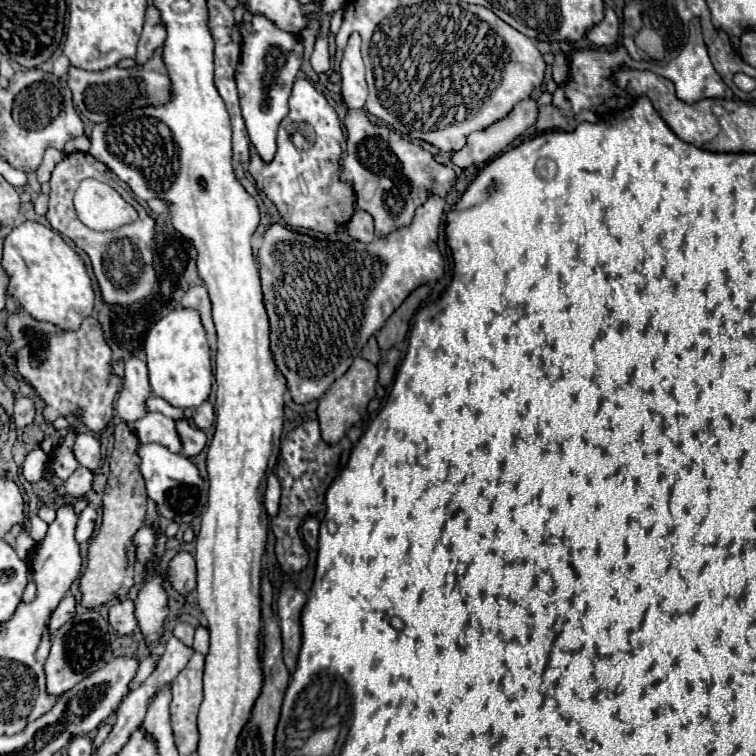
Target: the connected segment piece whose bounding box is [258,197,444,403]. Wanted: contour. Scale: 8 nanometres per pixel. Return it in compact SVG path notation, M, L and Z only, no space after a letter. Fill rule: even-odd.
M430 197L424 205L420 205L416 209L416 215L412 219L410 225L402 227L402 229L394 229L394 233L388 233L386 237L378 237L374 239L372 243L364 245L360 241L352 241L348 245L344 243L330 243L330 241L322 241L322 239L316 239L316 237L310 237L310 235L302 235L298 231L290 231L286 225L272 225L266 233L264 233L264 243L258 251L258 263L260 263L260 277L262 277L262 291L264 291L264 305L266 305L266 311L268 311L268 317L270 317L270 329L272 329L272 335L270 335L270 345L272 345L272 355L274 355L274 361L276 361L276 367L278 371L286 377L288 381L288 391L292 395L292 399L296 403L308 403L308 401L314 401L318 399L338 377L342 377L346 373L346 369L352 365L354 361L354 353L356 357L360 355L364 343L386 323L386 319L402 305L402 301L420 285L426 285L430 281L436 281L444 275L444 257L438 249L438 235L440 235L440 225L442 225L442 215L444 215L444 199L440 197Z

